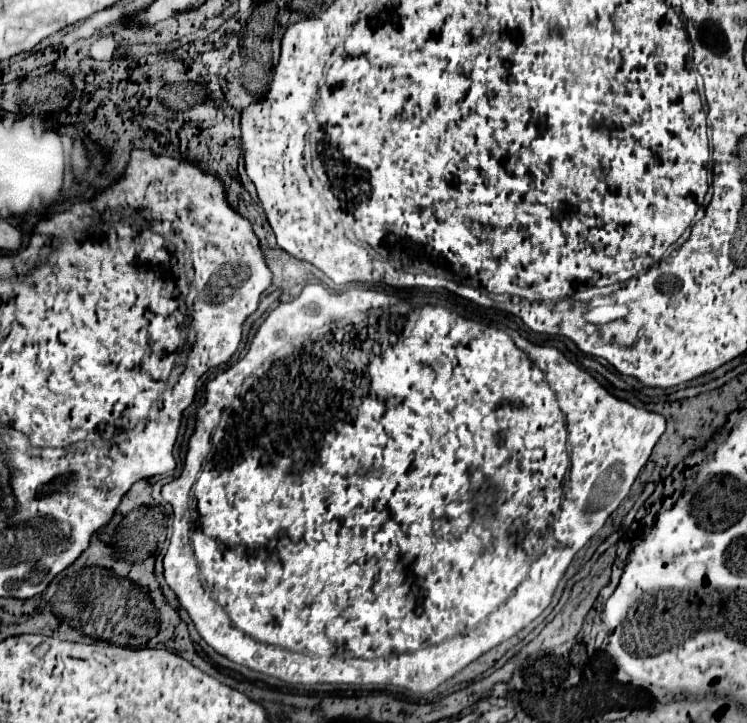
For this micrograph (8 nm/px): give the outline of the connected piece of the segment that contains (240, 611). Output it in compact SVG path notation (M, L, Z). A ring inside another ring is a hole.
M308 283L296 299L272 309L256 329L244 359L208 381L205 390L206 401L196 413L196 427L188 441L184 469L180 477L162 485L160 491L164 501L174 509L174 531L163 559L165 581L176 593L180 605L188 611L202 639L220 655L252 671L286 683L304 685L394 685L414 693L430 693L472 661L514 637L548 607L570 561L580 547L598 533L610 513L628 495L632 483L666 429L664 415L634 407L632 403L614 397L585 369L570 363L556 347L535 344L495 321L466 319L440 305L410 305L408 299L386 295L380 289L330 293L318 283ZM456 339L464 339L464 345L456 345Z

